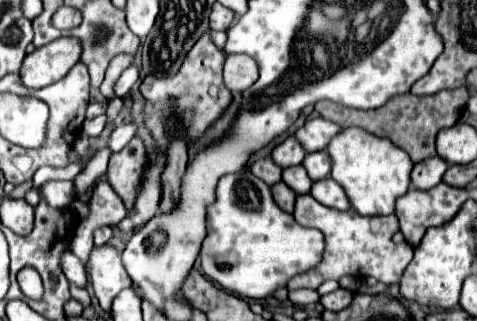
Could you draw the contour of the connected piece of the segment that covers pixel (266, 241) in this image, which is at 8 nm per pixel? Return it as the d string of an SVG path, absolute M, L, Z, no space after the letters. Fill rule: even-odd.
M249 169L241 173L231 173L221 177L217 183L217 199L207 205L207 237L201 247L201 267L203 273L219 283L225 291L235 293L243 299L265 299L271 297L279 287L309 267L317 267L323 261L325 239L319 229L305 229L295 221L293 215L279 209L271 199L271 189L259 185L261 181L251 175ZM243 191L247 197L255 195L253 209L243 209Z

